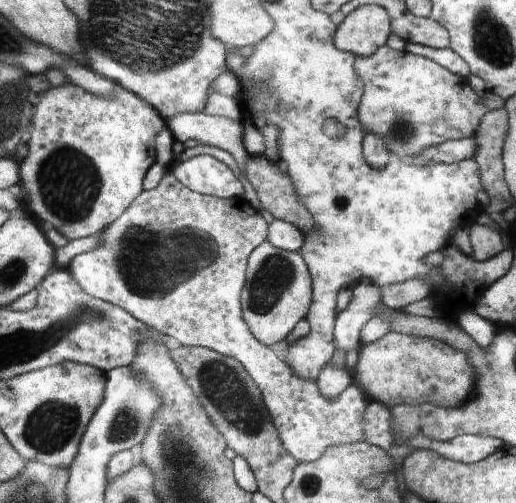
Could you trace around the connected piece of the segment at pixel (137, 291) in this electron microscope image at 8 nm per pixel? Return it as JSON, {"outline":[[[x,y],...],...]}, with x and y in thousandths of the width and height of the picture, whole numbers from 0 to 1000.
{"outline":[[[329,334],[298,376],[279,378],[233,435],[200,457],[196,489],[149,507],[134,537],[174,586],[244,612],[318,666],[345,674],[355,688],[401,690],[459,714],[502,769],[554,893],[579,918],[610,918],[645,889],[707,873],[702,825],[709,797],[702,777],[686,765],[686,753],[653,789],[626,783],[614,751],[587,748],[543,716],[531,698],[490,668],[473,638],[465,584],[477,555],[479,515],[494,491],[514,481],[516,455],[521,455],[516,441],[477,396],[438,396],[374,382]]]}

